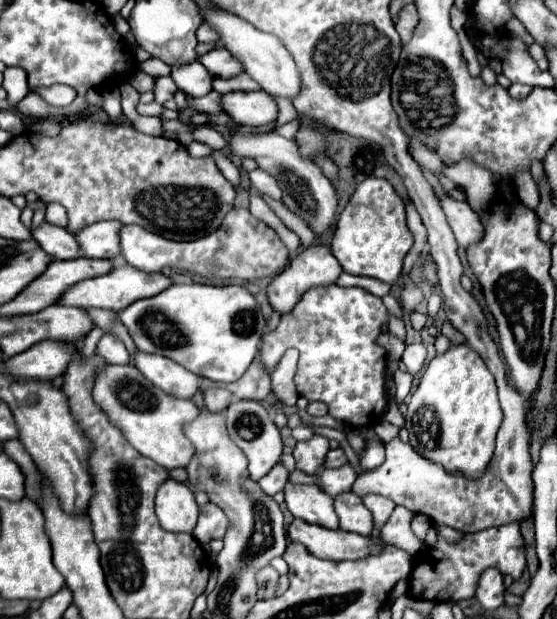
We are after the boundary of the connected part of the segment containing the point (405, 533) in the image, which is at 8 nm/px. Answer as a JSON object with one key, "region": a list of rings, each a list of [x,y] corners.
{"region":[[[396,507],[394,513],[392,513],[392,517],[384,525],[384,529],[380,531],[380,537],[378,537],[380,543],[396,545],[396,547],[408,551],[410,555],[420,553],[422,547],[424,547],[424,543],[410,529],[412,517],[414,517],[414,513],[408,511],[406,507]]]}

